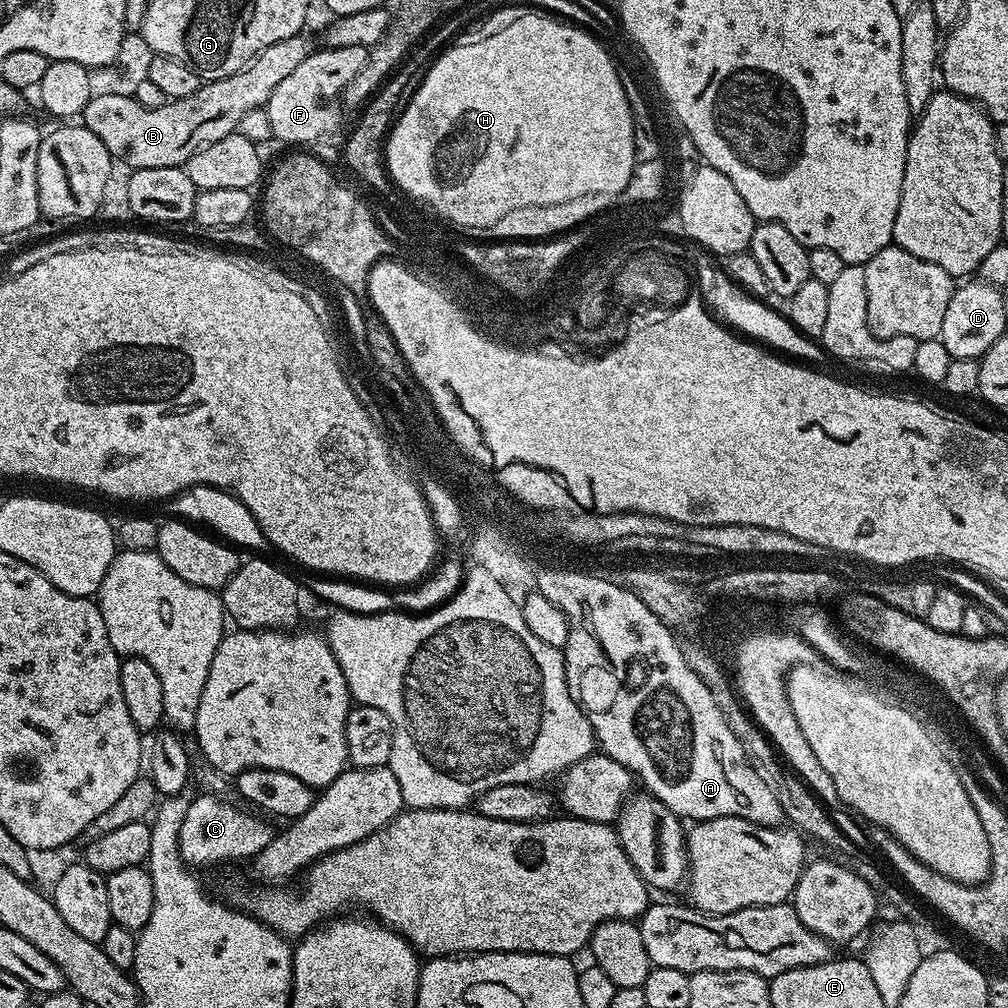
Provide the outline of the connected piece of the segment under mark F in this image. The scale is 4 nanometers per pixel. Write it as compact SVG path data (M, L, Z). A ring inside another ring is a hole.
M342 46L341 48L325 48L314 50L302 66L298 66L291 72L286 79L274 89L274 94L270 94L267 102L268 117L272 127L273 137L284 144L300 144L296 146L308 146L311 140L316 140L319 136L324 136L332 127L335 126L336 120L332 117L332 108L328 103L332 99L339 97L346 86L350 86L350 81L354 79L354 74L366 66L370 52L369 49L362 46Z

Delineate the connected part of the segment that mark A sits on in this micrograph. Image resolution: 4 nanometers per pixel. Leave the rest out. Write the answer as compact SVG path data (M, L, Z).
M541 567L536 591L540 592L568 619L568 637L564 654L566 686L586 714L596 733L599 751L622 762L633 777L645 784L675 816L688 822L713 820L723 816L746 818L755 824L776 826L782 813L775 792L767 779L744 754L734 730L726 722L714 694L700 680L695 667L682 662L672 631L645 602L615 585L611 578L591 576L588 572L571 572L568 568Z

